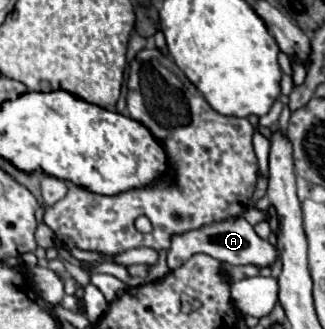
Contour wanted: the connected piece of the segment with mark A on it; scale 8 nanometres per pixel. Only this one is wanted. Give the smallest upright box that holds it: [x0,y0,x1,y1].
[167,216,277,270]

